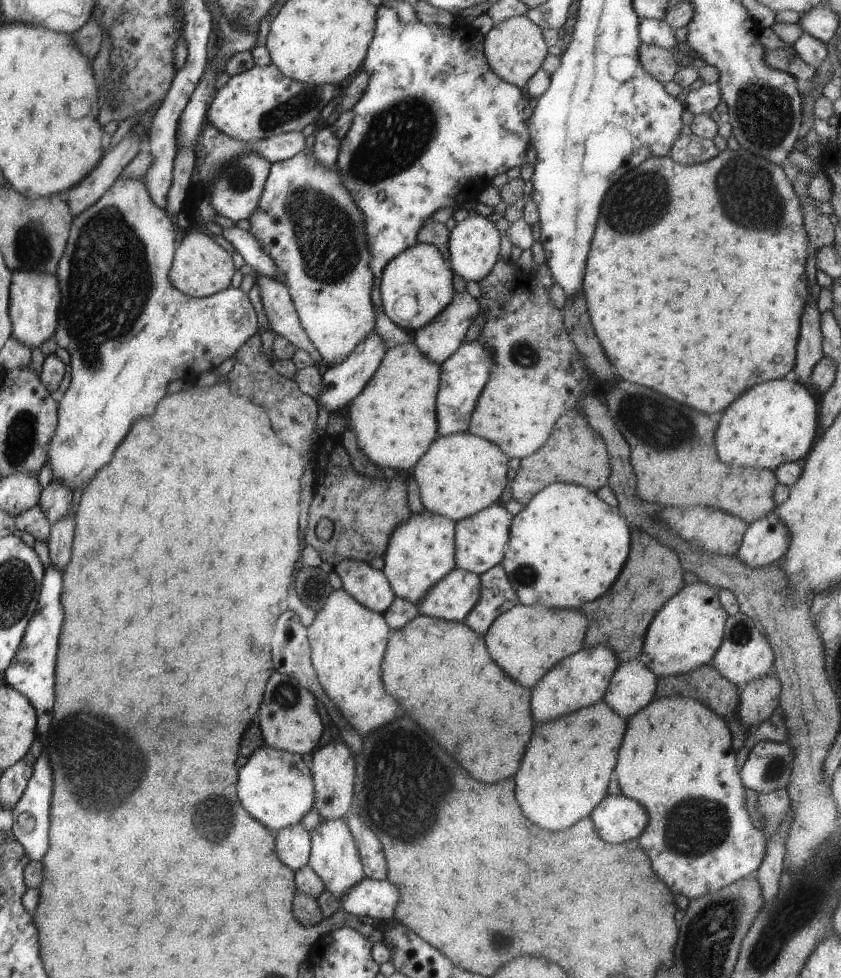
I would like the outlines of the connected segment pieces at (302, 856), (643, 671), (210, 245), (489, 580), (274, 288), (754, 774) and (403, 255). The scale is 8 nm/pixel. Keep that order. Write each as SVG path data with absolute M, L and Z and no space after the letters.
M299 821L276 830L274 843L279 860L293 872L308 864L310 836Z
M638 658L617 666L602 700L627 719L654 698L656 676Z
M203 232L184 233L179 246L174 250L171 268L168 270L169 282L179 292L201 300L230 286L231 276L236 271L231 259L227 251Z
M500 563L478 575L480 595L475 606L462 620L473 632L483 634L499 613L517 604L517 596Z
M244 262L237 270L240 270L243 275L252 274L254 276L254 283L258 286L259 298L268 320L268 326L275 332L274 334L283 336L291 344L294 344L295 348L308 352L316 365L321 360L320 354L301 328L286 285L271 277L258 275Z
M760 740L750 749L744 764L738 771L741 786L758 793L768 793L787 786L792 748L785 742Z
M415 243L392 256L380 272L380 297L383 312L397 327L417 330L452 301L453 274L435 246Z

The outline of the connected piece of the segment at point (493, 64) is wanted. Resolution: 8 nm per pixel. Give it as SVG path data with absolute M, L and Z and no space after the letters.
M526 15L509 17L494 24L482 41L489 68L501 80L518 87L522 87L537 72L547 55L548 46L542 37L542 30Z

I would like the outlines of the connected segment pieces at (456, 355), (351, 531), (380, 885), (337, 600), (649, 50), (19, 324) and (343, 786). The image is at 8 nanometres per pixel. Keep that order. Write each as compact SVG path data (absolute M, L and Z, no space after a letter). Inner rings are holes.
M476 340L463 341L441 364L436 394L437 436L468 429L479 393L489 376L492 353Z
M323 436L317 442L312 462L314 487L308 507L307 527L301 539L304 546L317 550L320 560L331 567L344 558L368 563L372 558L383 556L391 531L410 515L402 475L396 474L383 480L356 473L337 440L336 436ZM321 517L332 522L330 537L326 540L319 539L315 534L316 522Z
M363 877L357 884L350 886L338 902L347 914L353 914L359 919L370 916L374 924L380 927L399 923L394 920L398 896L398 890L389 881Z
M342 588L332 589L306 628L310 661L320 687L359 736L403 716L397 700L381 686L380 664L391 633L382 614L365 608Z
M640 42L638 55L639 62L644 70L661 84L672 80L673 75L679 68L678 63L673 59L671 51L655 45Z
M13 269L9 288L10 320L14 324L12 338L30 350L40 346L54 334L58 319L60 292L55 274L37 272L35 269Z
M329 742L312 754L308 764L314 784L315 807L321 819L344 818L349 813L353 798L353 758L344 742Z

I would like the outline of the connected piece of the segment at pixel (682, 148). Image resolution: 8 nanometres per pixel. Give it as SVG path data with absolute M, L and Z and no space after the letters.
M693 133L679 135L670 146L668 156L682 165L692 165L713 158L718 153L713 139L702 139Z

